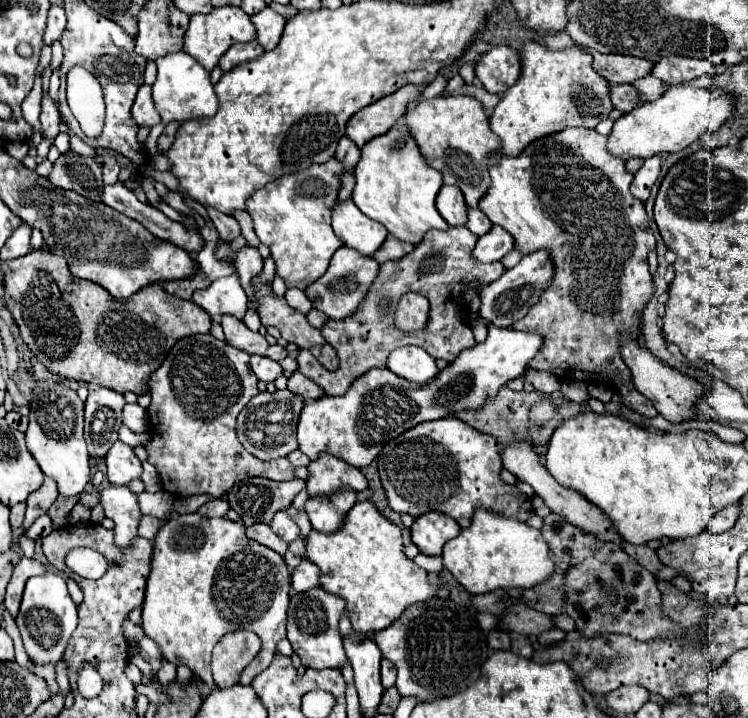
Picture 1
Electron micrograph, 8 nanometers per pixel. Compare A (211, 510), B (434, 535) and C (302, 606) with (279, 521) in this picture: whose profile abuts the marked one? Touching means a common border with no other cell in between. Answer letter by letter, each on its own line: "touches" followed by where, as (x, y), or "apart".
A: apart
B: apart
C: apart

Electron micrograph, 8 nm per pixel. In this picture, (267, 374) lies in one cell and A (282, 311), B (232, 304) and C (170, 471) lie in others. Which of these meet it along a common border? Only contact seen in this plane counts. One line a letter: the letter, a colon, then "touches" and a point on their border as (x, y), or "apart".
A: apart
B: apart
C: touches (251, 368)

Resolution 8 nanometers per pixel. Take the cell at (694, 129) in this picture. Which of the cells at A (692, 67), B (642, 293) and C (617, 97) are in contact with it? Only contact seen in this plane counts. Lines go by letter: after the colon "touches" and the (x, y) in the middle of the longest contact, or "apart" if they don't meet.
A: touches (675, 84)
B: touches (612, 153)
C: touches (633, 108)

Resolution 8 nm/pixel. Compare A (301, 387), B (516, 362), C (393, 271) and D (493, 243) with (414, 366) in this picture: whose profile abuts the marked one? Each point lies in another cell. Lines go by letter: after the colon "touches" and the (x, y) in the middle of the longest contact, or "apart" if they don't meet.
A: apart
B: touches (409, 379)
C: touches (411, 345)
D: apart

